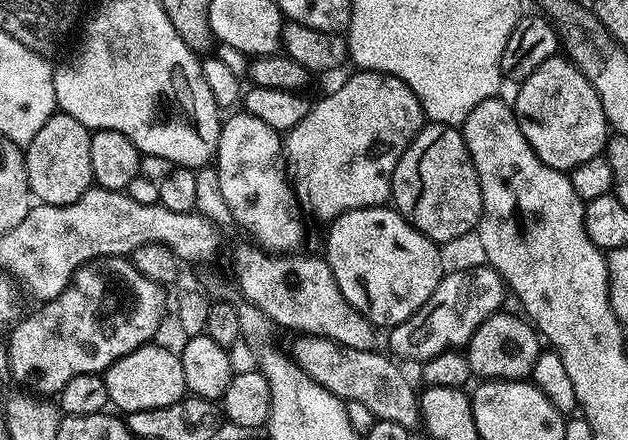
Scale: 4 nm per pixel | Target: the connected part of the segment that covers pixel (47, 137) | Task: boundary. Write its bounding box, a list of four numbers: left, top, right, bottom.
[24,111,94,204]

